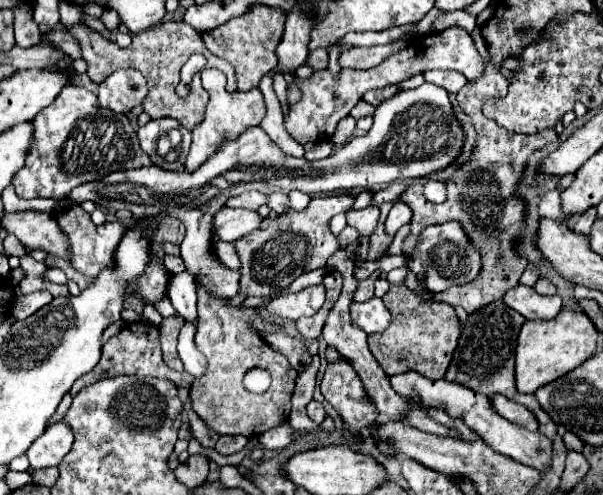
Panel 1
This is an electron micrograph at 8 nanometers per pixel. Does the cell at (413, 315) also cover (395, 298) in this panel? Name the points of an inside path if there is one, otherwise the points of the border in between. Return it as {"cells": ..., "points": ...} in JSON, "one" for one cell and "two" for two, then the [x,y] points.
{"cells":"one","points":[[404,308]]}

